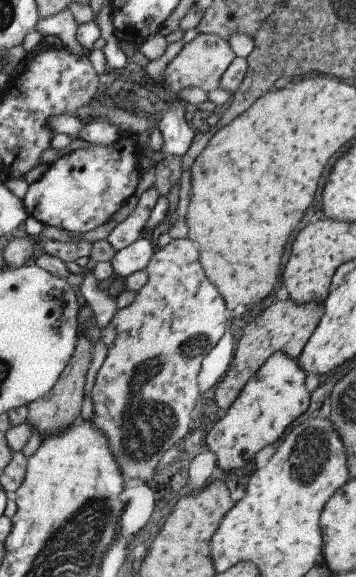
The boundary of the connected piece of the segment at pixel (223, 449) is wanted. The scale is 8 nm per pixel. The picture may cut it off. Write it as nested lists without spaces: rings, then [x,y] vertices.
[[[272,353],[264,364],[247,380],[242,390],[224,413],[223,416],[211,427],[206,436],[206,446],[215,456],[215,464],[220,470],[234,470],[242,468],[254,454],[267,444],[277,444],[276,440],[283,436],[286,426],[308,408],[310,393],[304,388],[305,372],[300,370],[295,360],[284,353]]]

